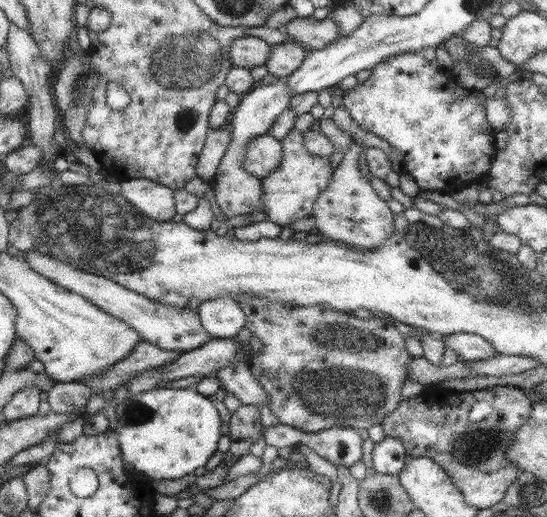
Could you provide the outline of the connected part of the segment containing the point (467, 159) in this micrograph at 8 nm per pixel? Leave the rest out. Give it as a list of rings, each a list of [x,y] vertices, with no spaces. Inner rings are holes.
[[[405,52],[398,56],[391,56],[371,69],[371,75],[363,82],[357,83],[352,91],[341,93],[341,107],[348,111],[350,118],[370,135],[386,140],[389,146],[396,147],[403,155],[403,177],[413,190],[428,190],[454,196],[466,182],[474,182],[480,174],[490,168],[494,157],[492,130],[484,120],[484,110],[478,108],[476,100],[462,100],[474,98],[474,91],[458,88],[454,77],[450,73],[432,70],[428,61],[420,52]]]

